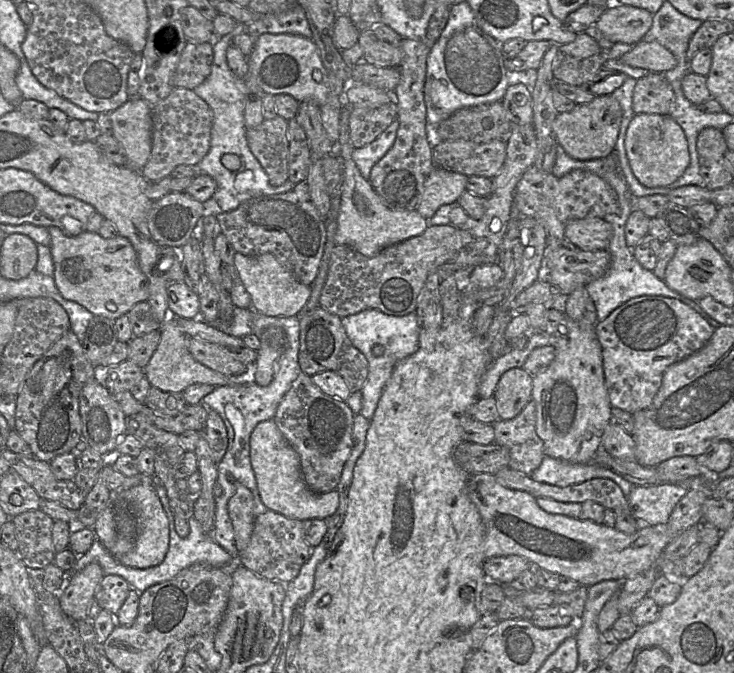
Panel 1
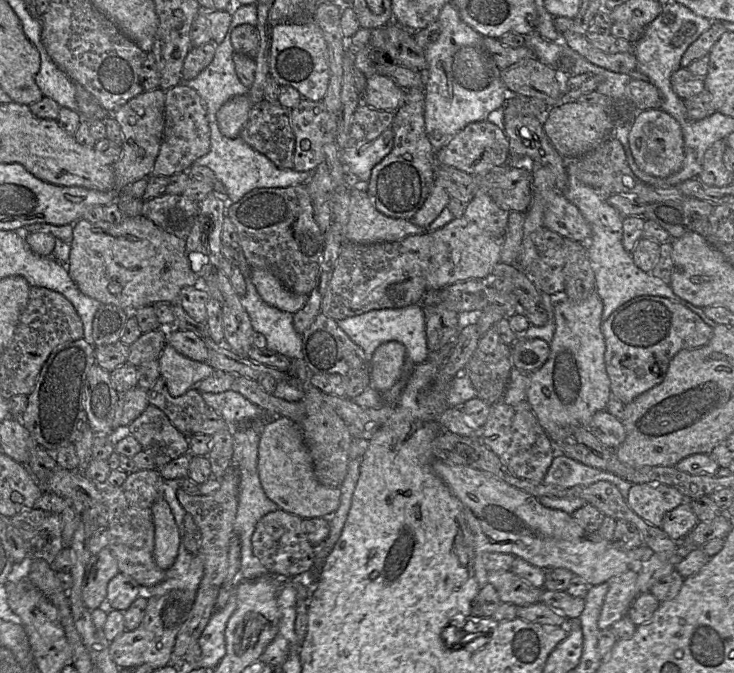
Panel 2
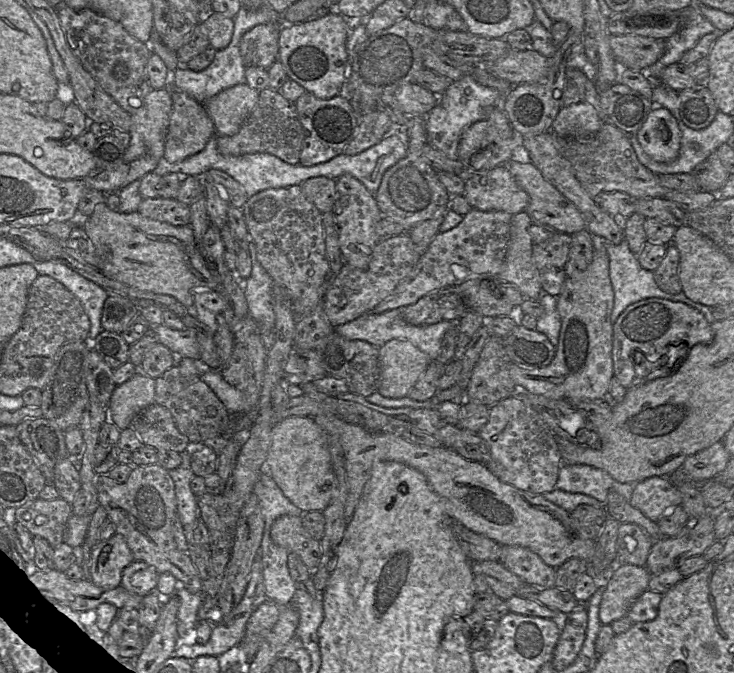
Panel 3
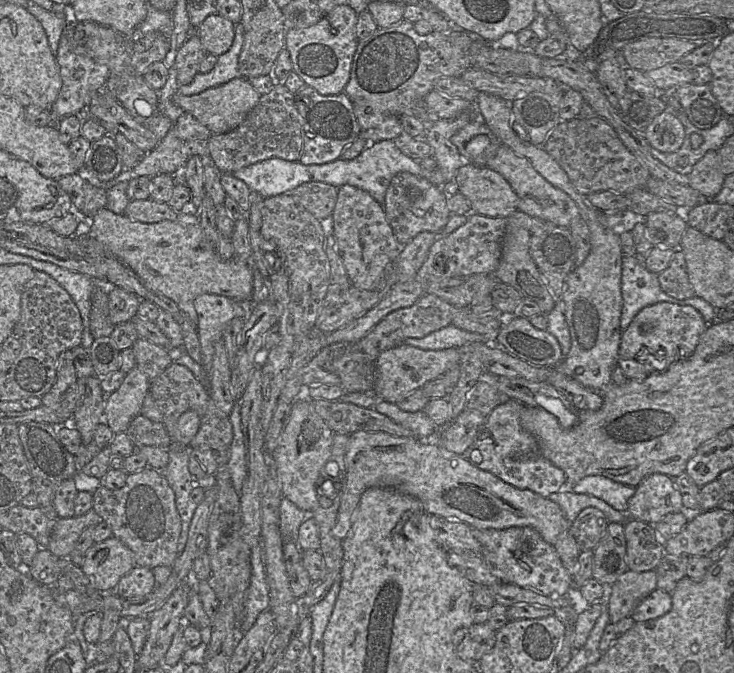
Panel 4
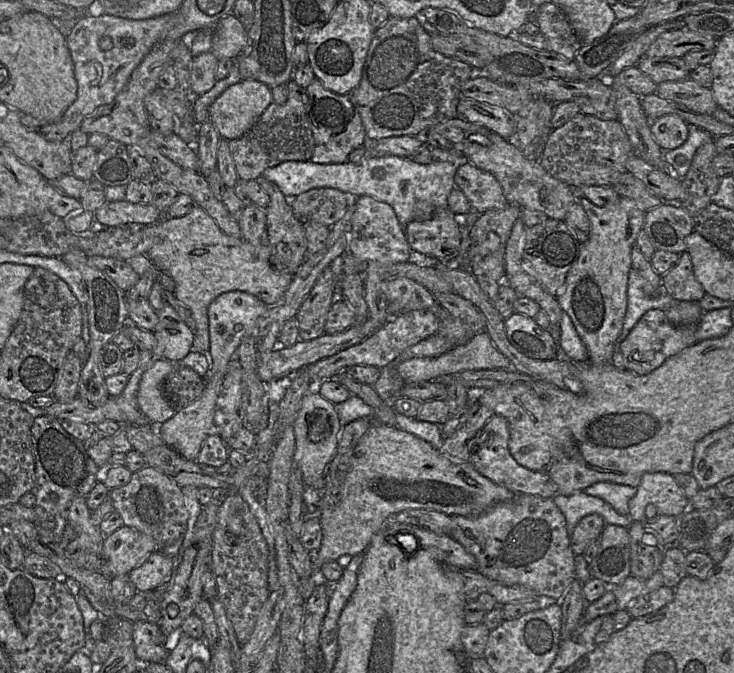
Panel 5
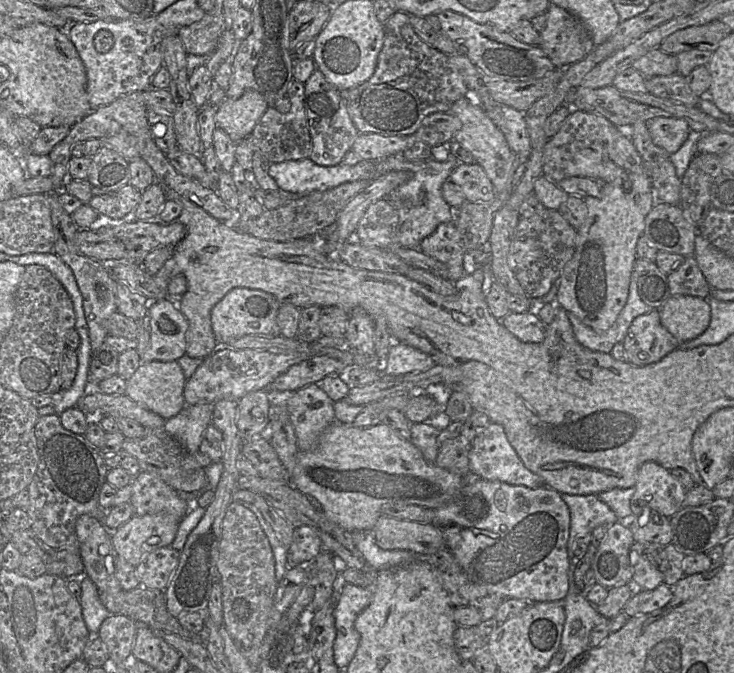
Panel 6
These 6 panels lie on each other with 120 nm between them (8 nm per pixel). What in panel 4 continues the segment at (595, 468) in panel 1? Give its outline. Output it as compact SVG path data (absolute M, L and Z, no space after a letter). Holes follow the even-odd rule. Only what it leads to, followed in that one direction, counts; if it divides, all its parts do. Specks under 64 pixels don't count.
M589 475L570 487L572 492L600 498L614 509L627 513L628 501L637 487L628 486L603 475Z

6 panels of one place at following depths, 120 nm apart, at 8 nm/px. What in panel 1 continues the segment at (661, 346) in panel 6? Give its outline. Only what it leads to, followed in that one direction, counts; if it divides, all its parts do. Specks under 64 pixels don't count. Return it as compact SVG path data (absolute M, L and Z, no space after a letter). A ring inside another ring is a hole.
M644 295L616 308L596 324L611 406L630 414L648 408L662 384L665 370L703 348L714 331L693 308L670 297Z

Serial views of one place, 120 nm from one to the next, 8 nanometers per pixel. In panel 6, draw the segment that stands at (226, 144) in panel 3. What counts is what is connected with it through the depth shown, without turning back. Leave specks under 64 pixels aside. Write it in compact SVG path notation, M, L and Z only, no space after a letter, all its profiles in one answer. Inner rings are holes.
M293 80L287 91L291 101L290 111L281 113L275 107L269 106L251 134L236 144L235 159L243 169L251 172L252 158L255 153L261 153L270 163L309 158L311 137L304 107L304 93L304 83Z

